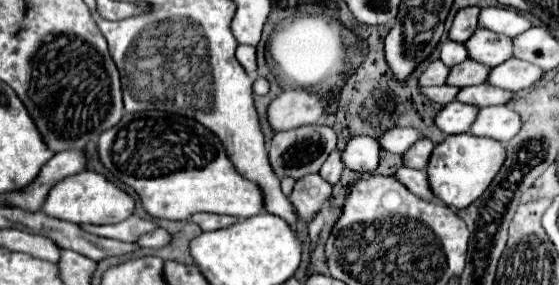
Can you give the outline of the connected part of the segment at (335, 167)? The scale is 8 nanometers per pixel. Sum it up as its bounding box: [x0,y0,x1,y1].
[320,151,344,185]

